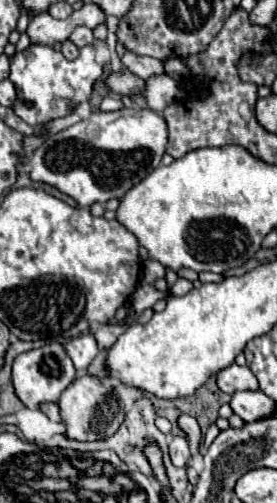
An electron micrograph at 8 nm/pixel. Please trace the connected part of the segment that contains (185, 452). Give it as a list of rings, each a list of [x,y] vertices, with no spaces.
[[[174,436],[174,438],[170,440],[168,452],[170,452],[170,460],[172,460],[174,466],[186,468],[188,460],[190,460],[190,448],[188,448],[188,440],[186,440],[186,438]]]

